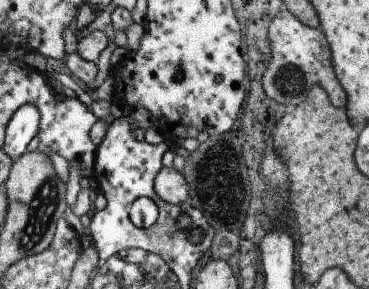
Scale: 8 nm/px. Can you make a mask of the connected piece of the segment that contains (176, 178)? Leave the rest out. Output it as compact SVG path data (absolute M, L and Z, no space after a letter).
M161 167L153 179L154 194L170 205L180 205L189 197L186 180L180 172L174 168Z

